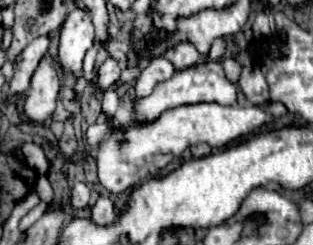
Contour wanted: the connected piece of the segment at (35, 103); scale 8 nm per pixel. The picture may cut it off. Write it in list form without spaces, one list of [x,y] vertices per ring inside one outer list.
[[[46,54],[32,76],[30,92],[24,100],[24,114],[30,120],[44,122],[46,118],[52,116],[56,108],[58,92],[60,92],[58,68],[56,68],[56,62],[50,58],[50,54]]]

